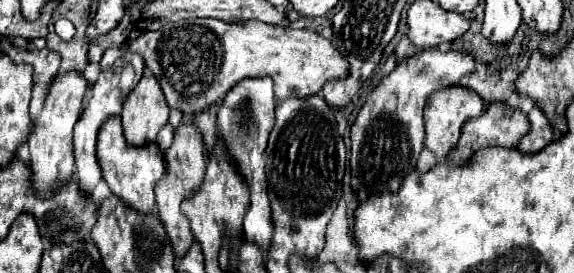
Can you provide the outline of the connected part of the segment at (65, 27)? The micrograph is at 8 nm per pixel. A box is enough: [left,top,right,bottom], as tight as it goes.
[54,20,74,40]

